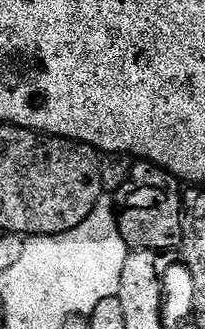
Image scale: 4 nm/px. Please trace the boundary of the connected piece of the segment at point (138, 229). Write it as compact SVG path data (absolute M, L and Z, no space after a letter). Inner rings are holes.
M144 160L136 163L137 167L129 174L129 179L115 194L117 227L128 244L130 251L161 250L176 251L181 245L181 199L183 186L162 166Z

